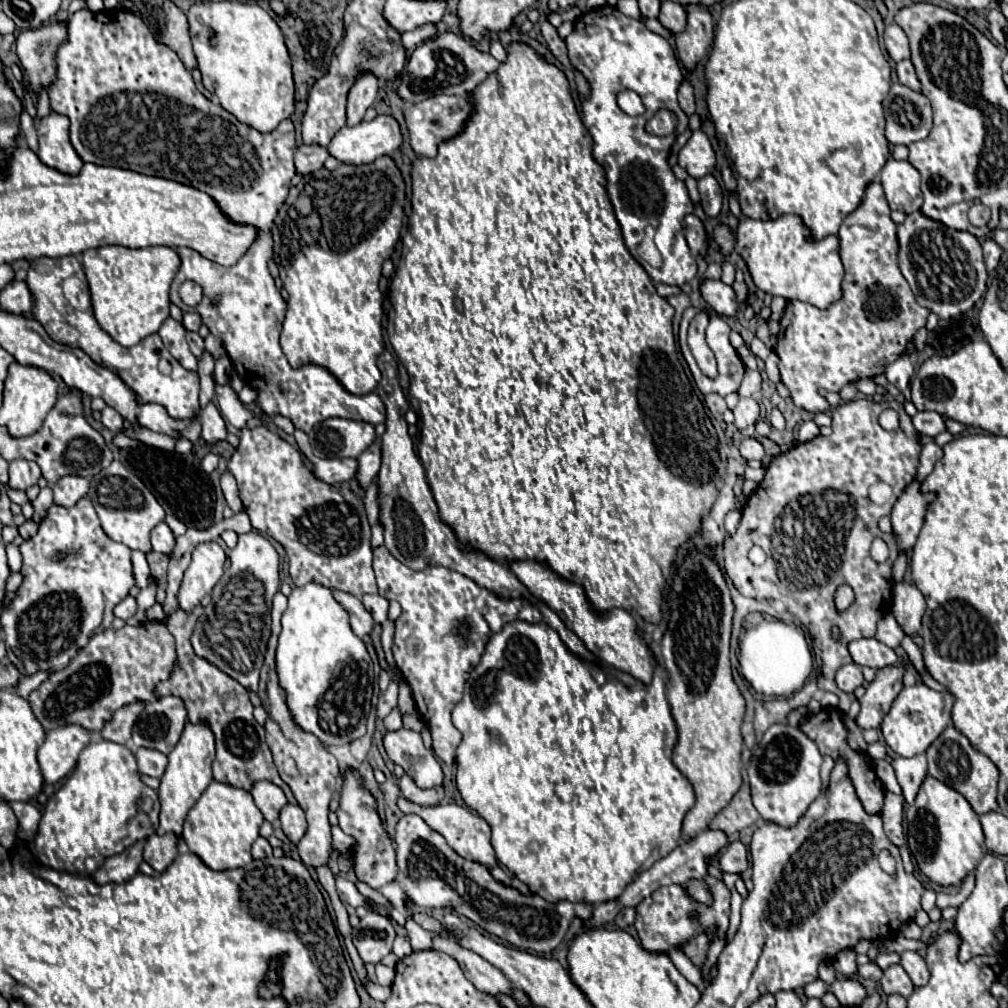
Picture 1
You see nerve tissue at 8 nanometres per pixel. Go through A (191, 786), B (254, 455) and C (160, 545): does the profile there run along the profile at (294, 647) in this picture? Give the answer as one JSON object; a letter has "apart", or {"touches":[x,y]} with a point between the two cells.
{"A":"apart","B":{"touches":[317,582]},"C":"apart"}

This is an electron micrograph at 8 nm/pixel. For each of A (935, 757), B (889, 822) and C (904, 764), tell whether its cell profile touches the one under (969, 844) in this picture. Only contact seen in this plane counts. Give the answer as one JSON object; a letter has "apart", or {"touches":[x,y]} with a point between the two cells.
{"A":{"touches":[956,791]},"B":{"touches":[905,825]},"C":{"touches":[917,792]}}

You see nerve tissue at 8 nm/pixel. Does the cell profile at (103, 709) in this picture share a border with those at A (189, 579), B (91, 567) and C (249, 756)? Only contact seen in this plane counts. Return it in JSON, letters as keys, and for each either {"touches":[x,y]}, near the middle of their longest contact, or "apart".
{"A":"apart","B":{"touches":[79,651]},"C":{"touches":[176,657]}}

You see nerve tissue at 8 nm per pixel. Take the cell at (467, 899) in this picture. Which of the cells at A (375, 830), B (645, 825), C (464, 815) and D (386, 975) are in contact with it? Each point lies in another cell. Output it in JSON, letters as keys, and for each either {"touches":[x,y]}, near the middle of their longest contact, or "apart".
{"A":{"touches":[396,863]},"B":{"touches":[560,900]},"C":{"touches":[447,841]},"D":"apart"}

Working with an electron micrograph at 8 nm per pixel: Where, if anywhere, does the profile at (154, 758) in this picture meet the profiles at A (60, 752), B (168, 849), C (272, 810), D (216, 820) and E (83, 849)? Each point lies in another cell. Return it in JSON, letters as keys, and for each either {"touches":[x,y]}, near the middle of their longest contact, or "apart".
{"A":"apart","B":"apart","C":"apart","D":"apart","E":{"touches":[136,763]}}

